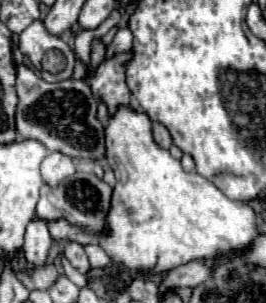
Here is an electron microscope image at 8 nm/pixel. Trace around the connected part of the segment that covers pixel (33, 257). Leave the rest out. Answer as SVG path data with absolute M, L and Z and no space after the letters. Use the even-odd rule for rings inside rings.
M35 215L29 225L27 225L27 233L25 233L25 257L31 265L43 265L47 259L51 247L51 235L49 235L49 227L47 221L41 219L39 215Z

